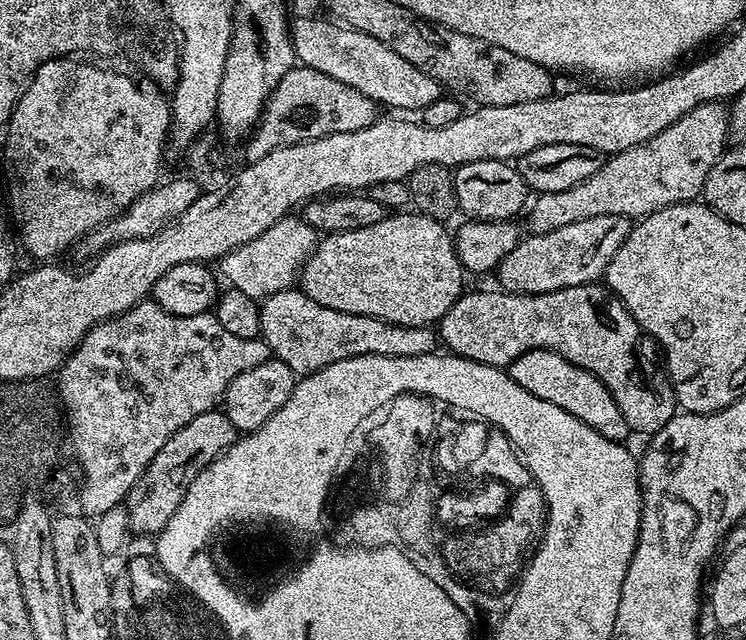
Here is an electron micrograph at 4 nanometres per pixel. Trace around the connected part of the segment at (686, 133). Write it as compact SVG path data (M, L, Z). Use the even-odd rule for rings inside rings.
M720 102L700 104L694 110L690 110L690 114L682 114L678 122L666 126L662 134L654 134L654 138L638 146L630 146L630 150L609 155L604 165L595 174L590 174L586 182L578 182L578 186L570 186L570 190L539 193L535 197L536 201L534 199L531 201L526 212L527 231L531 234L550 234L550 230L558 230L558 226L570 226L570 222L582 222L585 218L602 218L603 216L643 218L671 204L687 204L695 201L703 193L706 178L712 167L724 155L729 140L729 109Z

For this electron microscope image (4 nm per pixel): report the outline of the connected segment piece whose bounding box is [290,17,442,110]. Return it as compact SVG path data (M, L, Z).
M306 17L291 25L292 45L297 61L303 67L330 74L330 78L338 78L338 82L346 82L346 86L362 90L366 98L383 107L385 104L388 108L421 110L442 96L440 81L430 78L430 74L422 74L418 66L410 66L402 54L394 54L394 50L378 42L378 38L370 38L370 34L362 34L362 30L349 28L335 19L322 19Z

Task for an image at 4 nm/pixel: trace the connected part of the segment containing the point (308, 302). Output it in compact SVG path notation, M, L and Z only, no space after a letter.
M296 286L265 296L259 305L260 336L267 342L269 353L286 362L300 378L355 356L414 358L431 356L438 348L438 336L431 327L398 326L362 314L330 310L330 306L314 302Z

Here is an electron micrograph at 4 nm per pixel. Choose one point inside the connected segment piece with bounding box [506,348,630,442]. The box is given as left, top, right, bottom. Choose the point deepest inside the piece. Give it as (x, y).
(547, 375)

